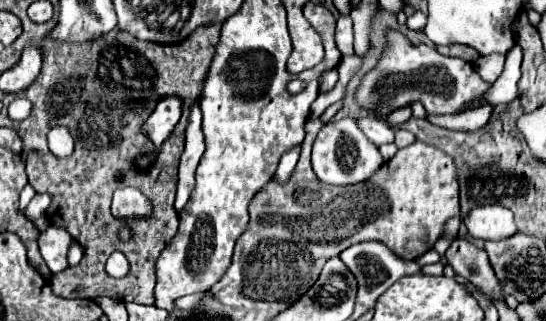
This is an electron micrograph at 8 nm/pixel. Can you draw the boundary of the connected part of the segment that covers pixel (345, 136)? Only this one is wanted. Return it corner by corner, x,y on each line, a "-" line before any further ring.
340,119
340,121
330,121
326,123
316,141
314,141
314,149
312,149
312,169
316,173
316,177
322,183
330,183
330,185
352,185
352,183
360,183
370,179
380,167
384,165
384,159
378,151
376,145
372,145
364,133
360,133
356,119

